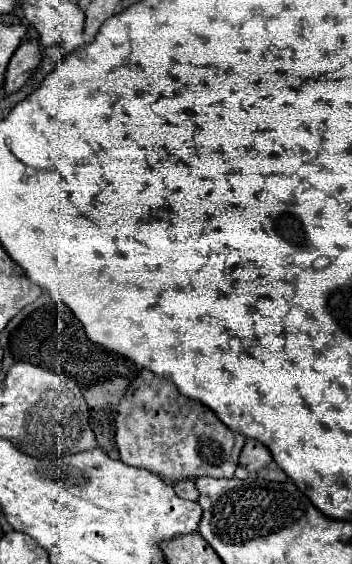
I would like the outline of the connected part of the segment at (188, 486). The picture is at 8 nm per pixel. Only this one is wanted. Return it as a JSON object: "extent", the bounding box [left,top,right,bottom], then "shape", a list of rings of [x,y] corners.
{"extent":[173,480,199,500],"shape":[[[179,480],[173,484],[177,496],[185,498],[185,500],[197,500],[199,498],[199,492],[195,488],[195,482],[193,480]]]}

